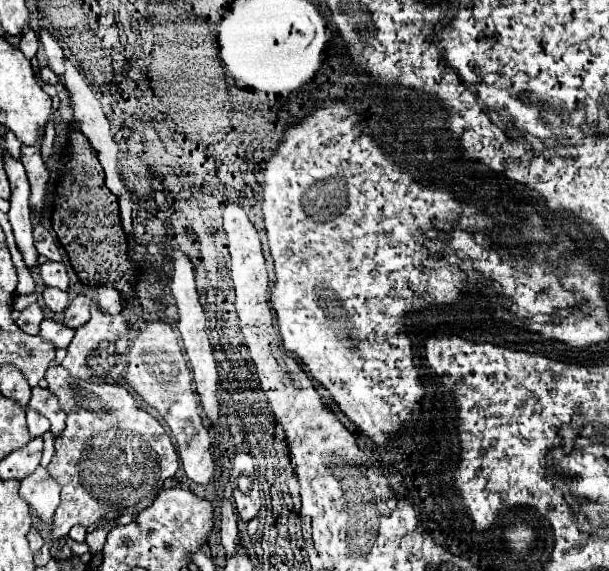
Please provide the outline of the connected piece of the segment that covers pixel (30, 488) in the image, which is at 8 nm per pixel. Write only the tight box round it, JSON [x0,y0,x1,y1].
[21,466,59,528]

